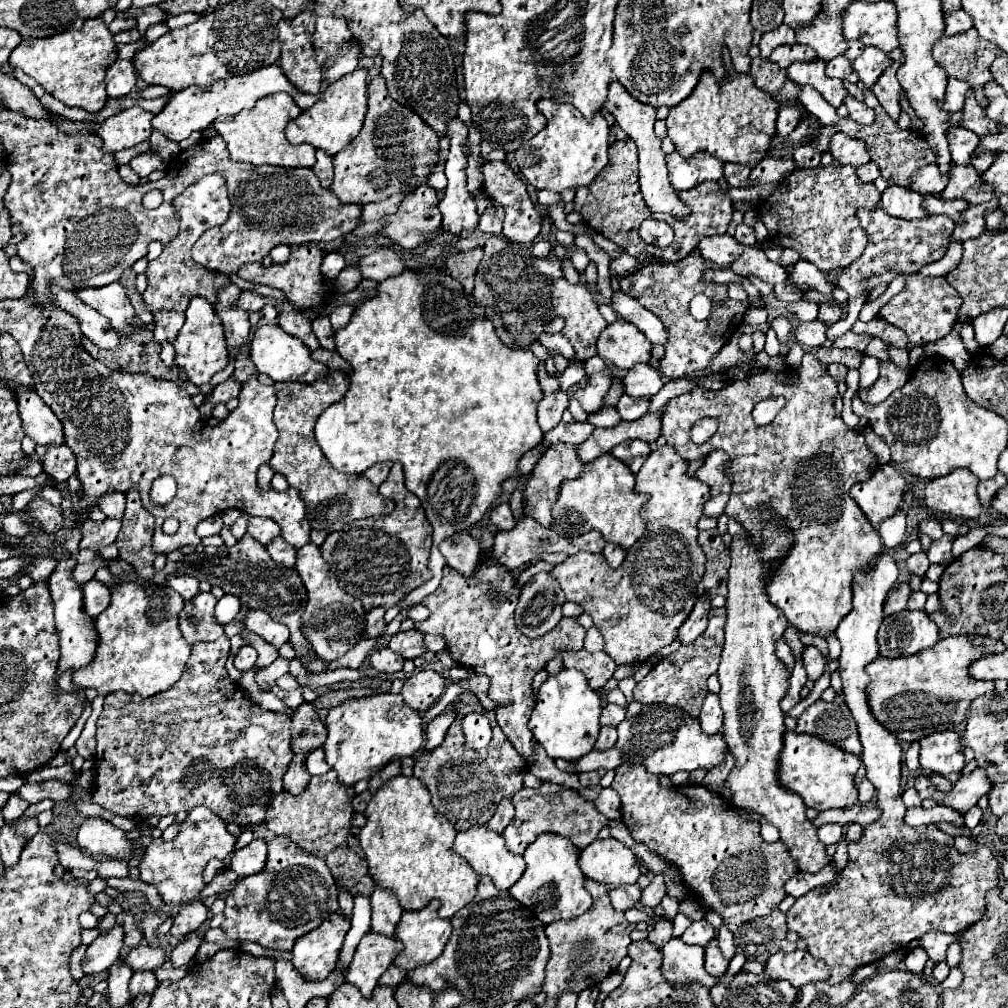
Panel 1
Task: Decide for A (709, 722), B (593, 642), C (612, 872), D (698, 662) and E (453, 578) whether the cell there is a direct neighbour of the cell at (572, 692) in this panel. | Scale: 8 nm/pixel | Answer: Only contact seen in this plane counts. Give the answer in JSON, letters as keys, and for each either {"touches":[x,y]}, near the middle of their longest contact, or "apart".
{"A":"apart","B":"apart","C":"apart","D":"apart","E":{"touches":[529,718]}}

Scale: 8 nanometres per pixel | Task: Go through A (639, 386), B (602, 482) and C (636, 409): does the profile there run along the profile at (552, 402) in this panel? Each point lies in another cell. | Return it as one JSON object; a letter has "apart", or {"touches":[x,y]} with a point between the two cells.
{"A":"apart","B":"apart","C":"apart"}

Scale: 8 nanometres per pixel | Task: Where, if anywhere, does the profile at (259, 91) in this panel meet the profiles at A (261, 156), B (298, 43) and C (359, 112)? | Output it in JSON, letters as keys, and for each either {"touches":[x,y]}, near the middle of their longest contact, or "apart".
{"A":{"touches":[257,102]},"B":{"touches":[294,84]},"C":{"touches":[317,100]}}

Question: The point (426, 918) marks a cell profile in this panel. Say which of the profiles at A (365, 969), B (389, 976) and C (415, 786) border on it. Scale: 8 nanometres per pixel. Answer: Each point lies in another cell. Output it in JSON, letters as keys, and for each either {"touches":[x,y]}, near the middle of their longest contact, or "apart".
{"A":{"touches":[402,947]},"B":{"touches":[400,967]},"C":{"touches":[426,904]}}

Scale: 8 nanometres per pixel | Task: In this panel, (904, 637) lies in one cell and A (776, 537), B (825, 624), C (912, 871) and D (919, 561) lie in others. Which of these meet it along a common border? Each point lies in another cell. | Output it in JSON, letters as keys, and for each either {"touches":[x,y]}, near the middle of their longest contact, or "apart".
{"A":"apart","B":"apart","C":{"touches":[876,636]},"D":"apart"}

